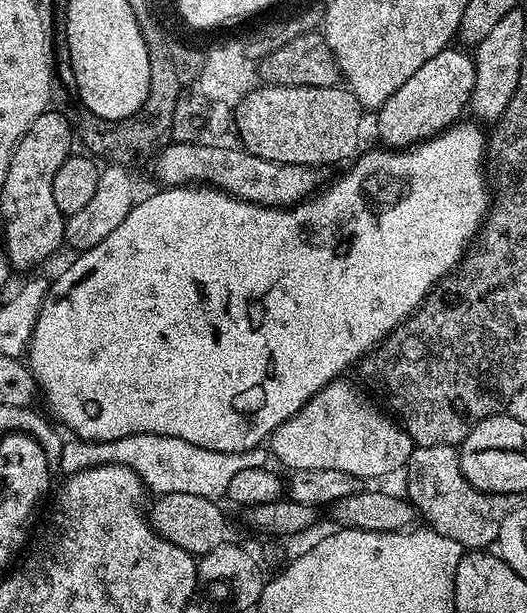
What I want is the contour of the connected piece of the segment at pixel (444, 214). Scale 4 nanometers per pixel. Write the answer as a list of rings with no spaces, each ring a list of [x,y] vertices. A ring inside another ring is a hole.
[[[454,127],[445,129],[443,133],[437,133],[434,137],[428,138],[427,141],[420,141],[417,145],[403,148],[401,151],[395,151],[390,147],[377,147],[378,149],[368,150],[366,154],[363,152],[349,166],[351,169],[343,177],[336,178],[326,190],[323,188],[321,192],[311,196],[305,203],[289,207],[257,205],[251,201],[241,201],[239,197],[233,197],[232,194],[223,193],[221,189],[213,187],[162,187],[159,188],[159,193],[154,193],[151,197],[144,198],[143,201],[141,198],[128,211],[124,223],[120,223],[120,227],[116,227],[116,231],[112,231],[112,235],[108,235],[108,239],[96,243],[96,247],[79,252],[75,256],[78,258],[58,278],[53,278],[49,282],[49,289],[39,311],[38,322],[35,323],[35,329],[32,331],[28,348],[30,374],[38,382],[41,396],[46,396],[46,405],[50,408],[49,416],[58,425],[59,423],[67,425],[74,432],[71,434],[83,441],[112,441],[124,439],[125,436],[140,435],[141,433],[155,433],[160,436],[179,437],[187,440],[188,443],[195,444],[196,447],[207,448],[208,451],[248,452],[252,448],[261,446],[285,421],[292,419],[292,415],[296,415],[296,411],[300,411],[300,407],[304,407],[304,403],[308,403],[308,399],[312,399],[312,395],[316,395],[316,391],[320,391],[328,383],[339,380],[345,374],[342,373],[345,369],[350,369],[353,365],[355,368],[367,353],[381,345],[382,340],[397,325],[407,321],[422,306],[423,301],[432,292],[434,286],[454,270],[470,242],[477,237],[478,230],[481,229],[483,221],[486,220],[487,212],[492,204],[492,189],[491,186],[490,189],[486,186],[486,169],[482,166],[484,137],[481,137],[478,133],[457,133],[456,130],[457,128]]]

